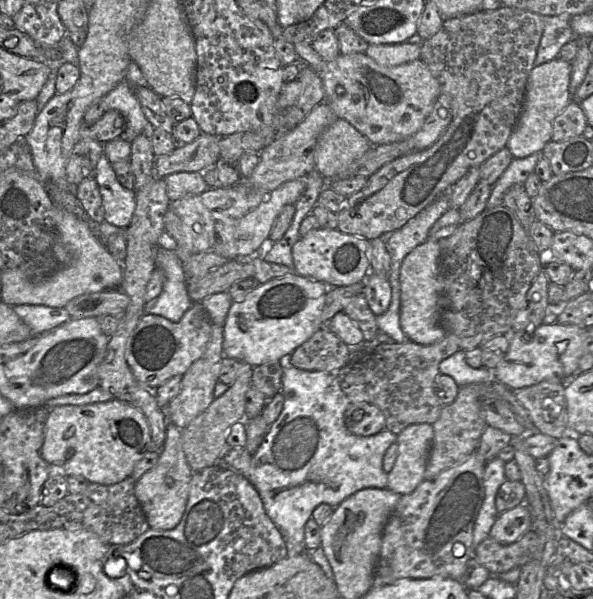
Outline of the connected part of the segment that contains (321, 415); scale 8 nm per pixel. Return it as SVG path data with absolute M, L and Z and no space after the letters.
M289 358L280 360L284 368L283 409L252 457L248 481L257 490L266 514L282 533L292 553L300 553L305 549L305 524L318 505L325 503L334 509L362 489L387 488L388 474L383 470L383 457L391 444L397 444L397 435L387 429L367 437L351 434L344 424L344 413L351 402L341 389L339 377L335 373L291 367Z

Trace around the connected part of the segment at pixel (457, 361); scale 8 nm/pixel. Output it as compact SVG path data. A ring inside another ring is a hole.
M459 350L439 364L440 374L445 374L453 378L458 387L473 383L488 382L492 379L492 370L487 368L472 368L466 362L465 351Z

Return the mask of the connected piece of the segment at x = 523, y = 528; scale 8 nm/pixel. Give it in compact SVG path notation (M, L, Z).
M522 504L500 513L491 528L489 537L502 545L510 545L519 540L532 527L532 514L529 508Z

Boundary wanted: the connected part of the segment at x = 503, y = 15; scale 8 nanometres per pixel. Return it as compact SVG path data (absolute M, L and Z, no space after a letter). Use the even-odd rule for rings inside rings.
M500 4L500 6L494 10L478 11L467 15L447 18L444 20L436 35L430 39L423 40L420 59L427 65L431 73L439 82L442 94L445 94L450 98L452 121L442 136L431 147L422 151L414 151L397 158L382 166L376 173L368 177L367 183L363 189L348 197L344 207L337 213L337 229L342 233L359 236L366 240L375 239L384 234L391 234L393 231L401 228L419 212L431 205L447 191L450 191L450 189L467 173L470 168L476 166L480 167L487 159L505 148L523 109L526 84L531 71L535 67L535 59L543 30L544 16L521 9L506 7Z

